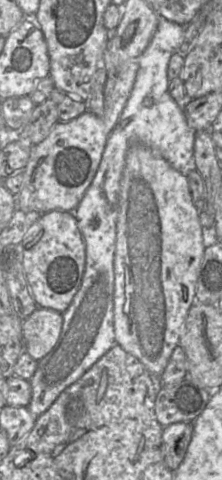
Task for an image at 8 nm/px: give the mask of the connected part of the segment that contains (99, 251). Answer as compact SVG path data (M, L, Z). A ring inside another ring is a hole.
M159 17L157 29L149 45L138 58L139 68L134 86L107 139L98 170L73 211L85 243L85 270L79 290L67 310L62 313L63 325L56 345L38 361L37 369L29 380L32 396L27 409L36 417L47 411L68 386L76 382L116 345L114 332L116 222L119 212L120 181L129 147L132 144L141 144L151 148L183 174L193 159L196 131L188 125L183 108L168 91L169 60L177 53L184 37L184 26Z

